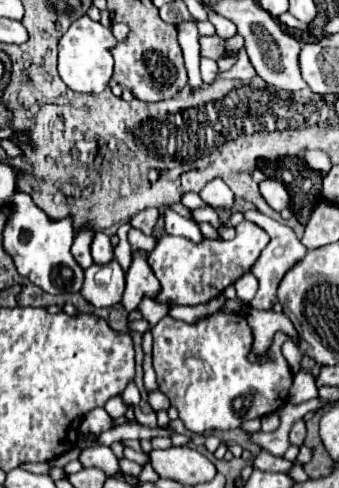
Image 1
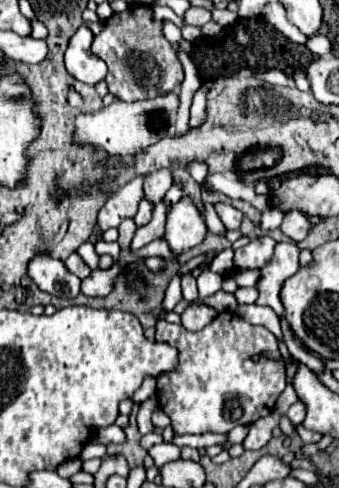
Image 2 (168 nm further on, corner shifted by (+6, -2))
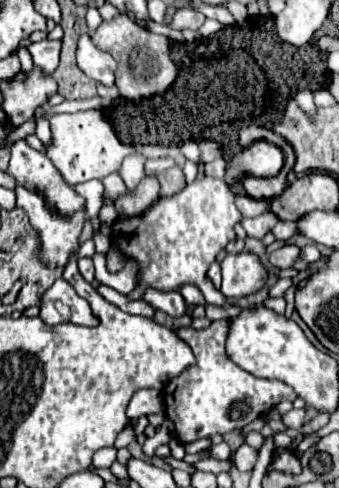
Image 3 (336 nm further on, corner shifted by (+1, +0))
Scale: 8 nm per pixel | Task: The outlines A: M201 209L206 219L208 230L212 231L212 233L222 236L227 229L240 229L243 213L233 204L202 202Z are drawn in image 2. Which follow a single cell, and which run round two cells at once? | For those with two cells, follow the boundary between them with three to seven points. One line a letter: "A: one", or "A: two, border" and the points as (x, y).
A: two, border (214, 204), (214, 211), (226, 229)

